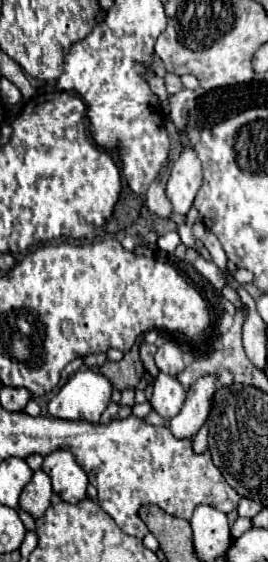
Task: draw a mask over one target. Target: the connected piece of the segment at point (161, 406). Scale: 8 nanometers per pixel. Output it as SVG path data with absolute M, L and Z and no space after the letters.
M159 373L153 385L151 405L159 415L171 419L181 411L181 403L185 403L185 395L187 395L187 387L177 377Z

